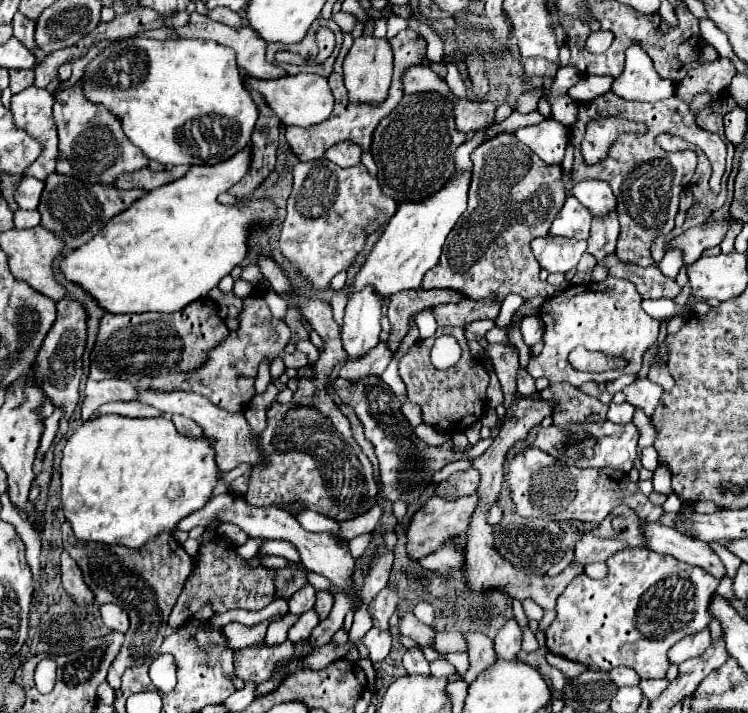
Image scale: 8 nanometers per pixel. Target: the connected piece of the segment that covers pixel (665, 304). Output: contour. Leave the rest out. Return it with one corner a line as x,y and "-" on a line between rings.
648,299
642,301
642,308
654,319
664,319
689,312
686,305
680,306
672,299

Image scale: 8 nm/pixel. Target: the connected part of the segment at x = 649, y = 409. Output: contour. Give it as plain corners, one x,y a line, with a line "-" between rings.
639,378
631,386
625,386
623,394
627,396
629,404
633,404
635,408
641,408
651,418
659,404
659,398
663,396
663,388
651,382
649,378

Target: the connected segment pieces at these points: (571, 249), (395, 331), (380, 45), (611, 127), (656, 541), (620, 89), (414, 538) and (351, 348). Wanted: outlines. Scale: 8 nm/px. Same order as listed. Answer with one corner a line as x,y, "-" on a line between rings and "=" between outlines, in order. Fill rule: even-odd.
545,236
545,238
535,238
531,242
531,250
541,264
549,273
567,273
573,270
587,250
585,240
575,240
562,236
-
565,262
565,266
563,266
=
409,290
409,292
397,292
397,296
391,298
387,308
387,318
391,322
391,334
387,340
387,348
391,352
397,350
399,342
407,334
407,320
409,316
417,314
419,310
427,306
439,306
447,302
457,302
465,298
463,294
455,290
=
359,36
355,38
345,62
343,62
343,72
345,72
345,88
349,94
349,102
357,104
371,104
377,106
381,102
385,102
389,86
391,86
391,76
393,76
393,52
389,42
383,40
375,40
373,36
=
599,118
591,120
587,124
585,136
581,140
581,154
585,164
597,164
605,160
609,146
613,144
621,134
645,134
647,124
643,122
629,122
623,118
=
641,522
641,532
645,538
645,546
651,552
667,554
667,556
677,558
679,562
705,568
705,572
709,572
715,578
725,576
725,566
721,564
719,556
709,548
707,542
687,538
675,528
663,526
659,522
653,522
653,524
=
631,46
627,48
627,62
625,70
619,78
613,80
611,92
629,98
629,100
639,100
639,102
655,102
655,100
665,100
675,94
675,82
661,78
649,56
641,52
641,48
=
439,496
429,498
409,520
409,526
405,530
407,536
407,554
411,560
421,560
421,556
427,556
441,544
441,540
447,540
449,536
459,536
469,526
469,512
473,512
473,496
463,496
461,500
443,500
=
357,292
357,296
349,300
341,330
343,350
347,352
349,360
363,358
379,344
381,314
381,300
377,300
373,292

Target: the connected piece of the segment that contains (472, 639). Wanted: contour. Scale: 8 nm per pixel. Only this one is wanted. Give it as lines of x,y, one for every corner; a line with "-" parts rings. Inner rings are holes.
475,630
475,632
465,632
463,634
465,642
467,642
467,654
469,654
469,670
460,676
459,674
454,674
449,676
448,679
450,682
455,680
465,680
467,684
471,684
475,680
475,676
479,672
483,672
487,666
491,666
493,662
497,662
497,654
493,650
493,640

